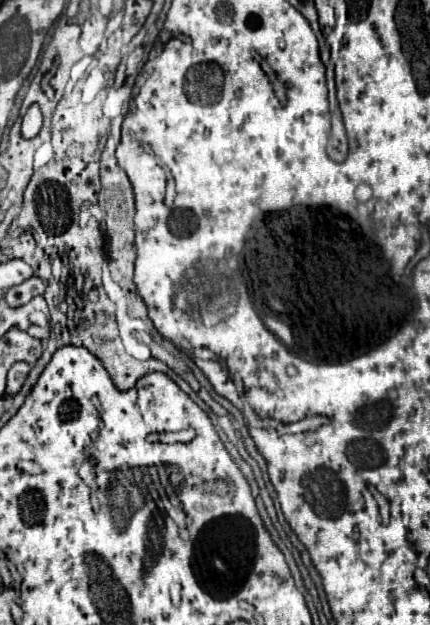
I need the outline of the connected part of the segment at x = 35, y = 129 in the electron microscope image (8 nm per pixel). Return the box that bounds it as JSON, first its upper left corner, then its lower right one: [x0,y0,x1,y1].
[22,106,42,140]

